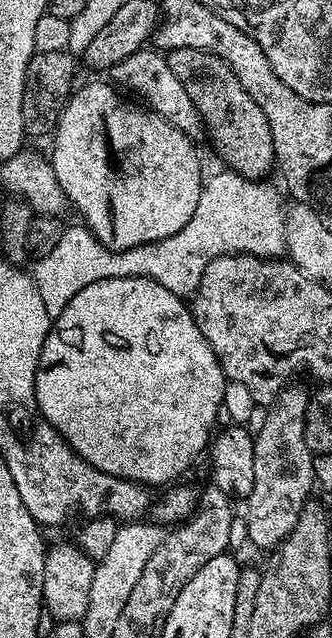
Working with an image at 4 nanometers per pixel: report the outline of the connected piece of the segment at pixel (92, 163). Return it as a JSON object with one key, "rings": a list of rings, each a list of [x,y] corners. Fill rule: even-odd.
{"rings":[[[104,82],[80,85],[68,98],[67,107],[59,113],[59,123],[53,128],[55,143],[49,149],[51,167],[68,203],[79,209],[84,218],[80,219],[105,248],[124,250],[165,240],[165,236],[173,236],[173,232],[181,232],[189,224],[197,200],[201,200],[205,173],[195,151],[196,143],[154,110],[119,98],[120,91]]]}

